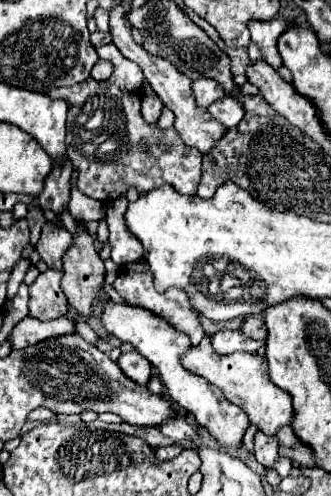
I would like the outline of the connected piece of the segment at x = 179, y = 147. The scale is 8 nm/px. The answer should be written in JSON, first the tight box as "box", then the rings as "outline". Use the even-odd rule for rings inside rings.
{"box":[51,56,201,202],"outline":[[[123,56],[123,68],[113,68],[107,82],[87,80],[85,84],[71,88],[51,90],[51,98],[63,98],[69,102],[67,112],[67,154],[73,166],[79,170],[79,190],[99,202],[111,202],[129,188],[137,188],[139,194],[147,194],[163,184],[173,186],[179,194],[195,196],[201,178],[201,154],[181,142],[173,128],[161,130],[157,124],[147,124],[139,110],[143,74],[137,64],[131,64]],[[115,126],[115,140],[111,140],[111,128]]]}

